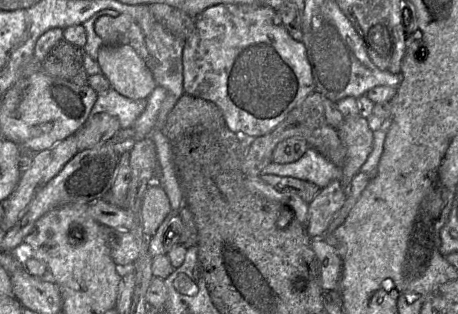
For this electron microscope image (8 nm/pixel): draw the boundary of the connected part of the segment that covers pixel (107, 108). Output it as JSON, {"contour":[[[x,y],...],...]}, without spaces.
{"contour":[[[111,87],[98,93],[90,116],[98,113],[107,113],[118,119],[121,128],[128,128],[133,126],[145,106],[145,99],[130,99]]]}

